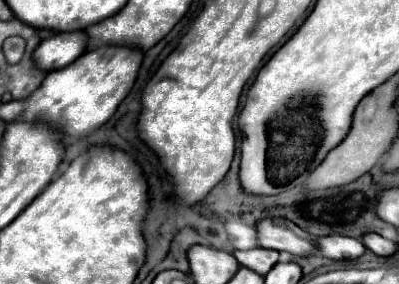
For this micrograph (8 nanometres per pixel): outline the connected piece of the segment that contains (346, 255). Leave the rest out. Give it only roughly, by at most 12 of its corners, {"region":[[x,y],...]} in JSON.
{"region":[[329,235],[319,239],[319,253],[329,259],[357,259],[359,239]]}

